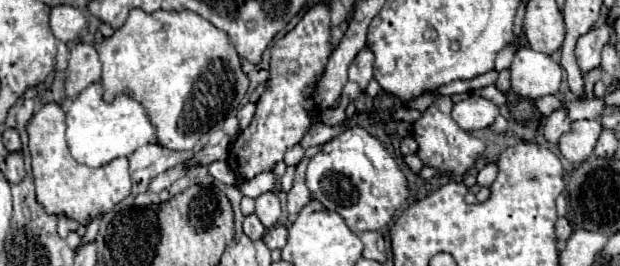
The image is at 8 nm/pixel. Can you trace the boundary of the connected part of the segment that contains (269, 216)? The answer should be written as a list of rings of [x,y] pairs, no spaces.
[[[264,192],[256,198],[256,214],[264,228],[270,228],[280,218],[280,200],[276,192]]]

